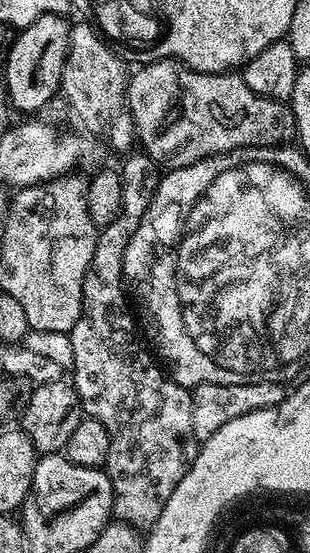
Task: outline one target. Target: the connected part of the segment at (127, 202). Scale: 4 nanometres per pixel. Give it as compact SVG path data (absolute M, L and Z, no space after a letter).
M130 153L120 166L122 177L122 211L106 227L101 228L96 241L96 249L92 253L92 261L88 265L88 273L84 277L82 290L82 312L76 325L68 333L72 341L72 382L82 402L82 410L91 419L98 419L108 429L110 444L108 445L108 461L105 465L107 477L112 481L114 490L113 518L119 524L126 524L138 533L149 533L160 521L160 513L164 513L164 505L168 505L168 497L180 485L180 481L193 465L198 456L200 440L194 436L192 429L191 392L175 383L165 370L154 364L154 359L138 344L134 336L134 319L130 316L130 307L126 304L127 288L124 286L124 253L128 249L128 241L140 229L146 219L150 203L158 191L160 164L148 154Z

